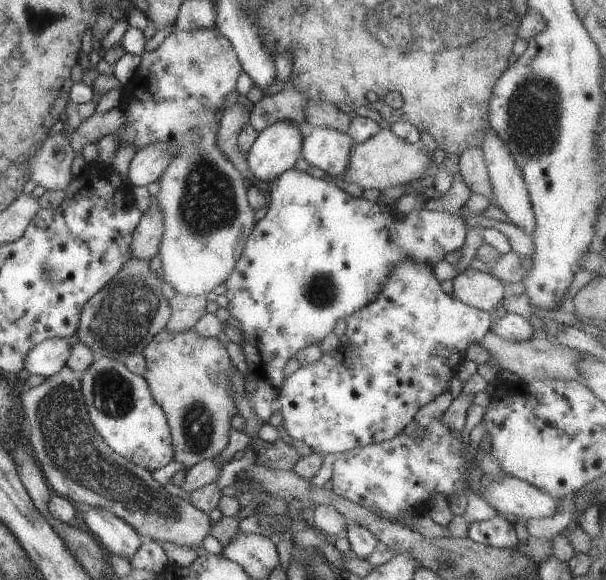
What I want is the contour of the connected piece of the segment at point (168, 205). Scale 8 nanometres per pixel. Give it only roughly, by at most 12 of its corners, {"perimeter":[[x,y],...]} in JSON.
{"perimeter":[[177,28],[123,86],[117,149],[174,147],[158,179],[164,282],[225,283],[256,224],[216,144],[242,67]]}

